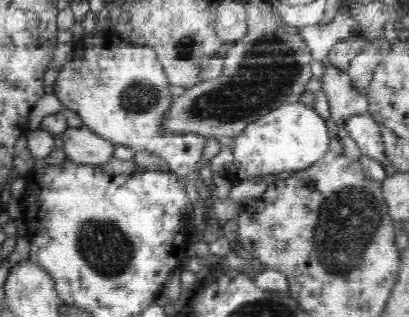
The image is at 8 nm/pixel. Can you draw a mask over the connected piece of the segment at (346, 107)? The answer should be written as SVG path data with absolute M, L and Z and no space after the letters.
M327 66L321 83L316 86L323 90L330 107L331 120L340 129L352 115L369 113L366 92L352 86L347 71Z

